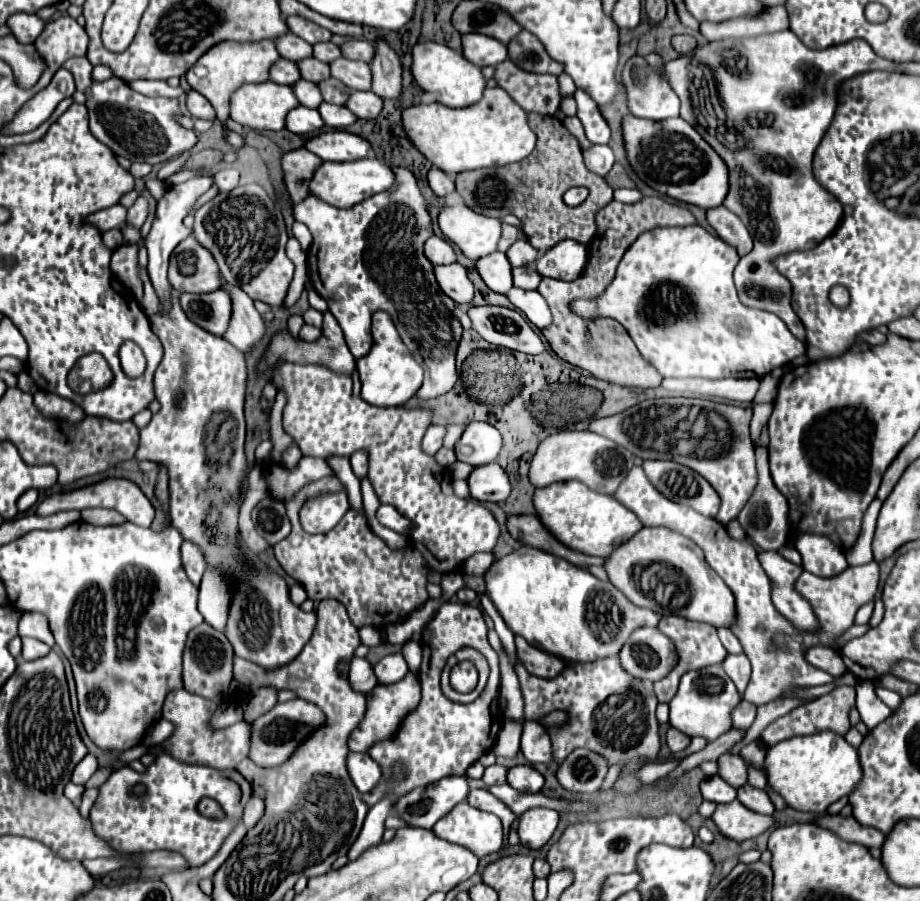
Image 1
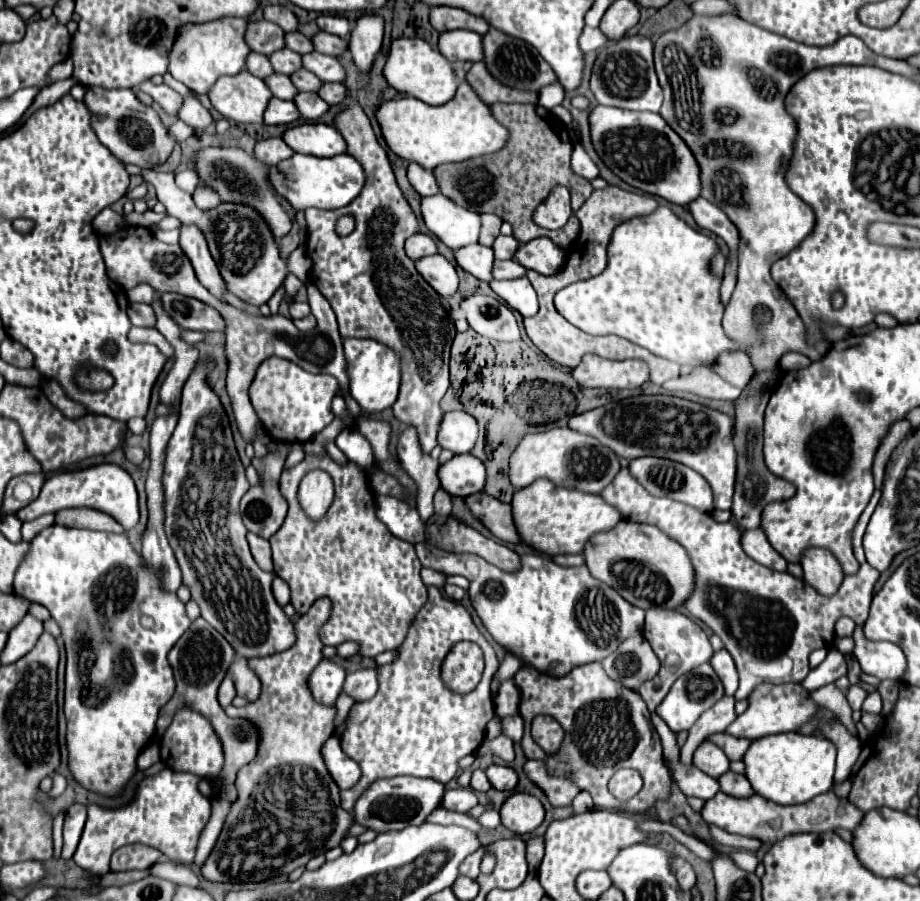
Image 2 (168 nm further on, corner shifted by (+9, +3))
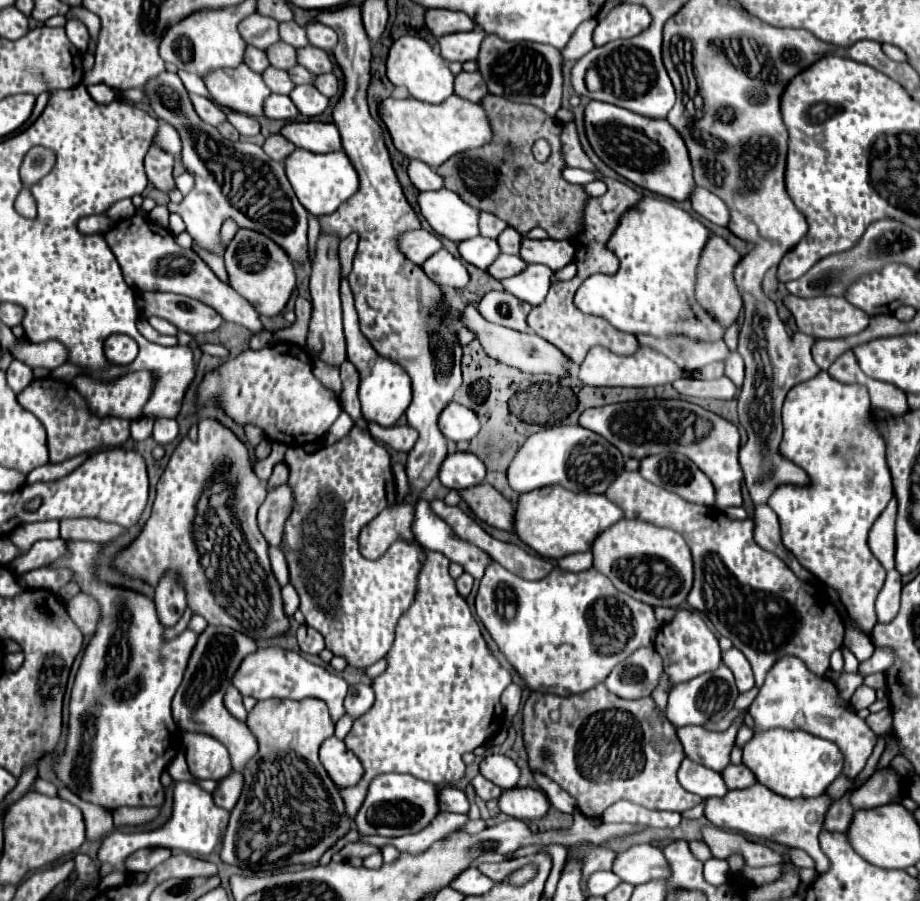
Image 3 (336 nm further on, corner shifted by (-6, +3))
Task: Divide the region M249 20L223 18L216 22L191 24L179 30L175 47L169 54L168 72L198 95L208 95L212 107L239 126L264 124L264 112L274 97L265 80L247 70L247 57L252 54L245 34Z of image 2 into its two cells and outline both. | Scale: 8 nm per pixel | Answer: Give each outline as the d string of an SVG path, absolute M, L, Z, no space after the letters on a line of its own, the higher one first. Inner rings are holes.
M223 18L216 22L183 26L169 54L167 73L192 89L192 92L208 95L220 77L238 75L247 70L247 57L252 54L251 46L245 38L248 23L246 19Z
M241 71L238 75L223 76L217 79L216 83L208 92L212 107L229 120L232 125L240 123L239 126L262 125L264 124L264 112L268 103L274 97L271 89L265 80L255 77L250 71Z

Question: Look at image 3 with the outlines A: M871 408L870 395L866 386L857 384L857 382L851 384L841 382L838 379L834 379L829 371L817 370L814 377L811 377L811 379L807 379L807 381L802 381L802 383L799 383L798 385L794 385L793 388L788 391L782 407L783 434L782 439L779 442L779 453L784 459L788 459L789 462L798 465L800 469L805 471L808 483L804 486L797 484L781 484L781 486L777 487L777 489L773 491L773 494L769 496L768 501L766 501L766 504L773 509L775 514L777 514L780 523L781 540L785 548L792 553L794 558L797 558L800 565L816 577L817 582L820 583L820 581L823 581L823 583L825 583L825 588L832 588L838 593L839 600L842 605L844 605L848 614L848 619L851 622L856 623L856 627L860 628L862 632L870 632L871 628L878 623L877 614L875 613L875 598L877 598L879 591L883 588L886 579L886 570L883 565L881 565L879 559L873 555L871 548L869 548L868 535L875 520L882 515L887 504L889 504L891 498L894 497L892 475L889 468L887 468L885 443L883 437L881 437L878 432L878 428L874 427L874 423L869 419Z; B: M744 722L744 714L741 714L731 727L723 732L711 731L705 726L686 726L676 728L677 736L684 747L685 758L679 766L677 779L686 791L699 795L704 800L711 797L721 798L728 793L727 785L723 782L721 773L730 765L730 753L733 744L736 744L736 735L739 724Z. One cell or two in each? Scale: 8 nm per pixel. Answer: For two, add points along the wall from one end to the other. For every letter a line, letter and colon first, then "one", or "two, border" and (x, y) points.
A: one
B: two, border (685, 758), (688, 757), (695, 762), (716, 770), (720, 774)

